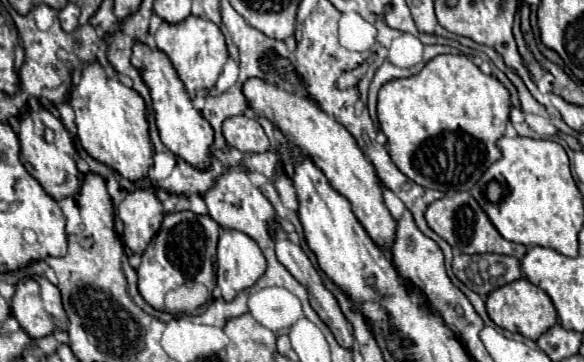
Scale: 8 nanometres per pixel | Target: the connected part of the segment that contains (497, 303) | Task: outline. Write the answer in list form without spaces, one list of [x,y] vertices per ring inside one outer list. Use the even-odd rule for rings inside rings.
[[[526,279],[514,281],[512,285],[504,285],[500,289],[494,289],[488,297],[486,297],[486,311],[488,317],[502,329],[512,331],[512,333],[520,333],[532,341],[536,341],[546,329],[550,329],[558,319],[556,319],[556,309],[550,301],[550,297],[536,285],[532,285]]]

